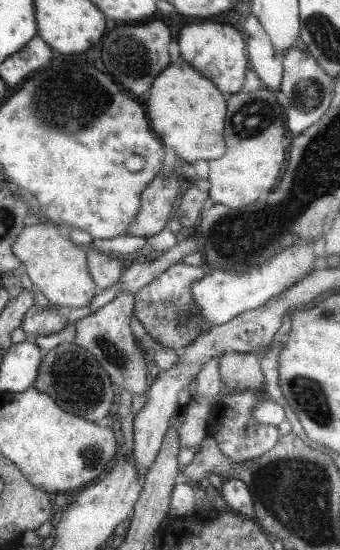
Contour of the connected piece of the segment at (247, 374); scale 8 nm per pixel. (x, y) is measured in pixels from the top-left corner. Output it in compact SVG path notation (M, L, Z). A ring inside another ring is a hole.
M223 353L218 360L221 391L261 390L263 374L259 370L259 360L250 353Z

